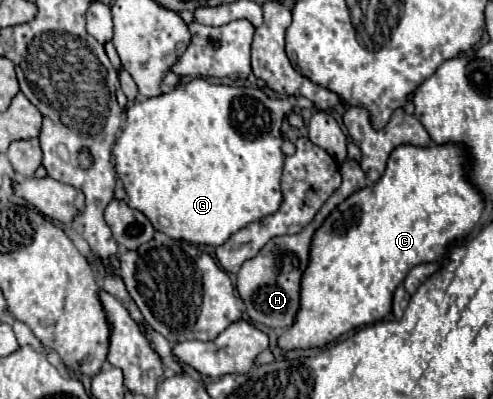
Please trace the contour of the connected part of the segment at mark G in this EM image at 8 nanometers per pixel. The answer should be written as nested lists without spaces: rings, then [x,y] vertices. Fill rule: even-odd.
[[[200,77],[188,81],[186,85],[176,87],[170,93],[164,93],[164,95],[158,95],[158,97],[150,97],[150,99],[146,99],[142,103],[134,103],[126,111],[126,115],[128,115],[128,127],[122,131],[122,135],[116,141],[114,151],[112,151],[116,173],[122,179],[124,189],[126,189],[126,195],[128,195],[128,205],[132,209],[142,211],[152,221],[152,225],[156,227],[156,231],[162,231],[162,233],[166,233],[172,239],[184,239],[184,241],[194,243],[194,245],[214,245],[214,247],[226,243],[230,235],[234,235],[236,231],[240,231],[248,223],[258,221],[258,219],[262,219],[266,215],[276,213],[278,207],[280,207],[280,203],[282,203],[280,177],[282,177],[282,165],[284,165],[284,153],[280,149],[282,143],[284,143],[284,139],[282,139],[282,133],[280,133],[280,125],[282,125],[284,117],[288,115],[288,111],[294,105],[296,105],[296,99],[294,97],[290,97],[290,99],[272,99],[272,97],[268,97],[258,87],[214,85],[214,83],[208,83],[206,79],[200,79]]]

